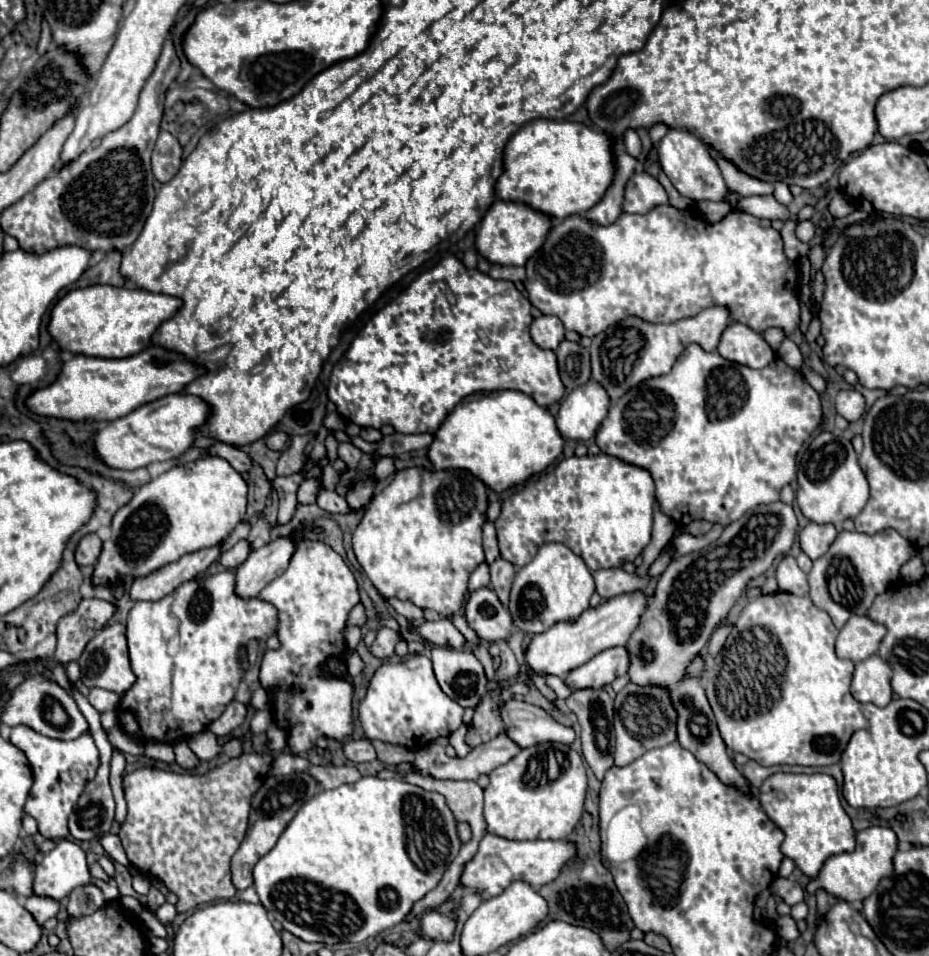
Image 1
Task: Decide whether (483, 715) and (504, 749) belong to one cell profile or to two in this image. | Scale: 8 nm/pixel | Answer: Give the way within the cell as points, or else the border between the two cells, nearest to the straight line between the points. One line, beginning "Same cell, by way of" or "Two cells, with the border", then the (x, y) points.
Two cells, with the border (472, 749), (503, 733)

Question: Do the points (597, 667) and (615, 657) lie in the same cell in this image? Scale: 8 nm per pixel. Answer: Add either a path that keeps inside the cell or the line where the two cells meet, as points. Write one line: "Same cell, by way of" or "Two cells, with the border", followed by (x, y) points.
Same cell, by way of (608, 665)

